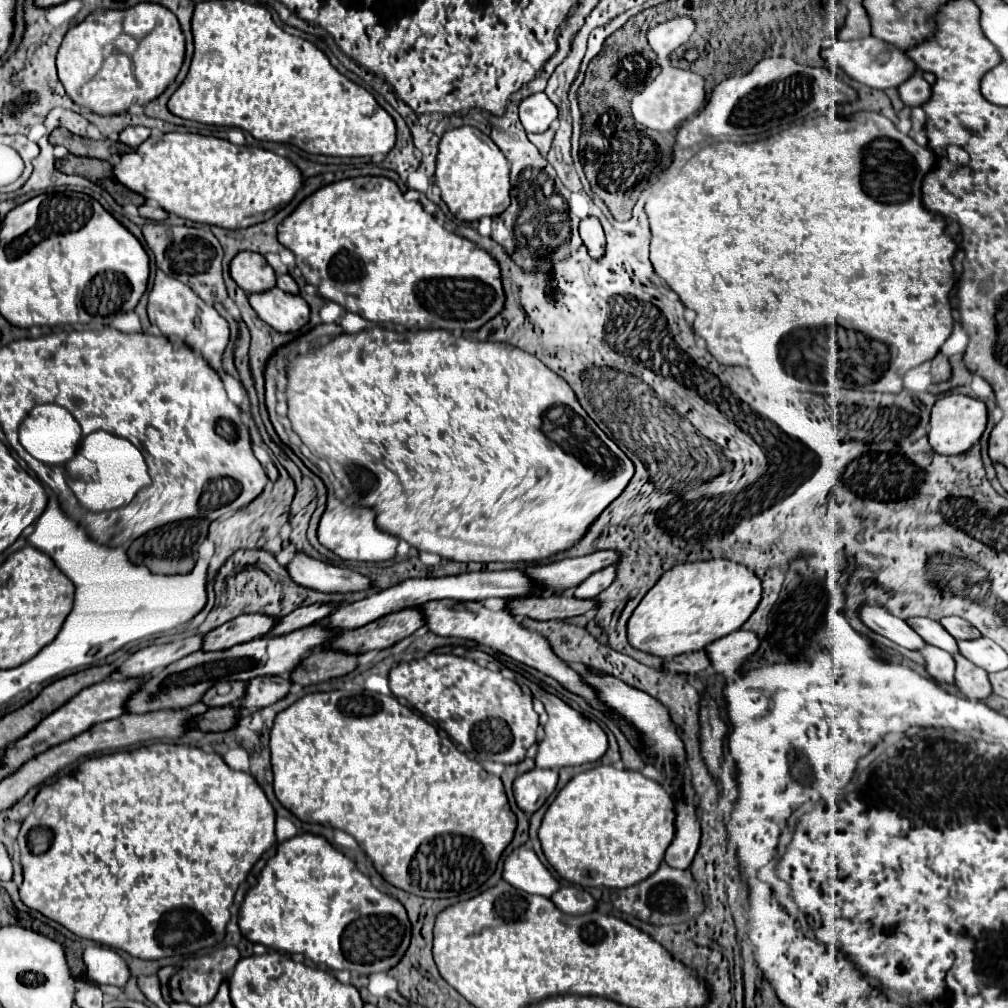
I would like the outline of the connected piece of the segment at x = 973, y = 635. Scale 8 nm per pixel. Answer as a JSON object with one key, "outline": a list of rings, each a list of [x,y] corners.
{"outline":[[[948,616],[948,618],[942,618],[940,624],[942,624],[956,640],[976,640],[976,638],[980,638],[980,632],[978,632],[970,622],[966,622],[964,618]]]}

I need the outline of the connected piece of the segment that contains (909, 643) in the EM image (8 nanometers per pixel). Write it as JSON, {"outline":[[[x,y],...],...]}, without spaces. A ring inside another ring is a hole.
{"outline":[[[864,602],[858,610],[858,616],[870,630],[890,638],[892,642],[908,650],[918,650],[924,646],[924,640],[902,618],[896,618],[890,610],[886,610],[878,602]]]}

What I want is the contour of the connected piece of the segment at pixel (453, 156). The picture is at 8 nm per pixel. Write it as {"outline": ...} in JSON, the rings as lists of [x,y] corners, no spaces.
{"outline":[[[460,126],[444,132],[436,156],[434,182],[442,190],[442,200],[458,220],[474,222],[482,216],[498,216],[510,204],[510,168],[502,150],[478,128]]]}

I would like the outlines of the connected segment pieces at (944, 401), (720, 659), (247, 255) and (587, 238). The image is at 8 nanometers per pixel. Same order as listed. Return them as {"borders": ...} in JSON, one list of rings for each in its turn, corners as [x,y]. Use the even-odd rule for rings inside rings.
{"borders":[[[[946,394],[940,398],[934,408],[932,408],[932,418],[930,418],[930,444],[936,452],[940,454],[962,454],[968,448],[972,448],[974,442],[980,440],[982,432],[986,430],[986,420],[988,420],[988,410],[982,400],[964,396],[964,394]]],[[[740,628],[708,644],[704,650],[708,654],[714,671],[725,679],[733,679],[735,678],[734,672],[742,666],[742,662],[752,652],[758,650],[758,644],[760,644],[760,638],[756,632]]],[[[240,252],[230,264],[230,276],[246,294],[266,292],[276,286],[276,272],[258,252]]],[[[584,218],[579,224],[579,233],[586,250],[588,250],[588,256],[592,260],[604,258],[606,240],[604,240],[604,232],[602,232],[600,222],[596,218]]]]}

